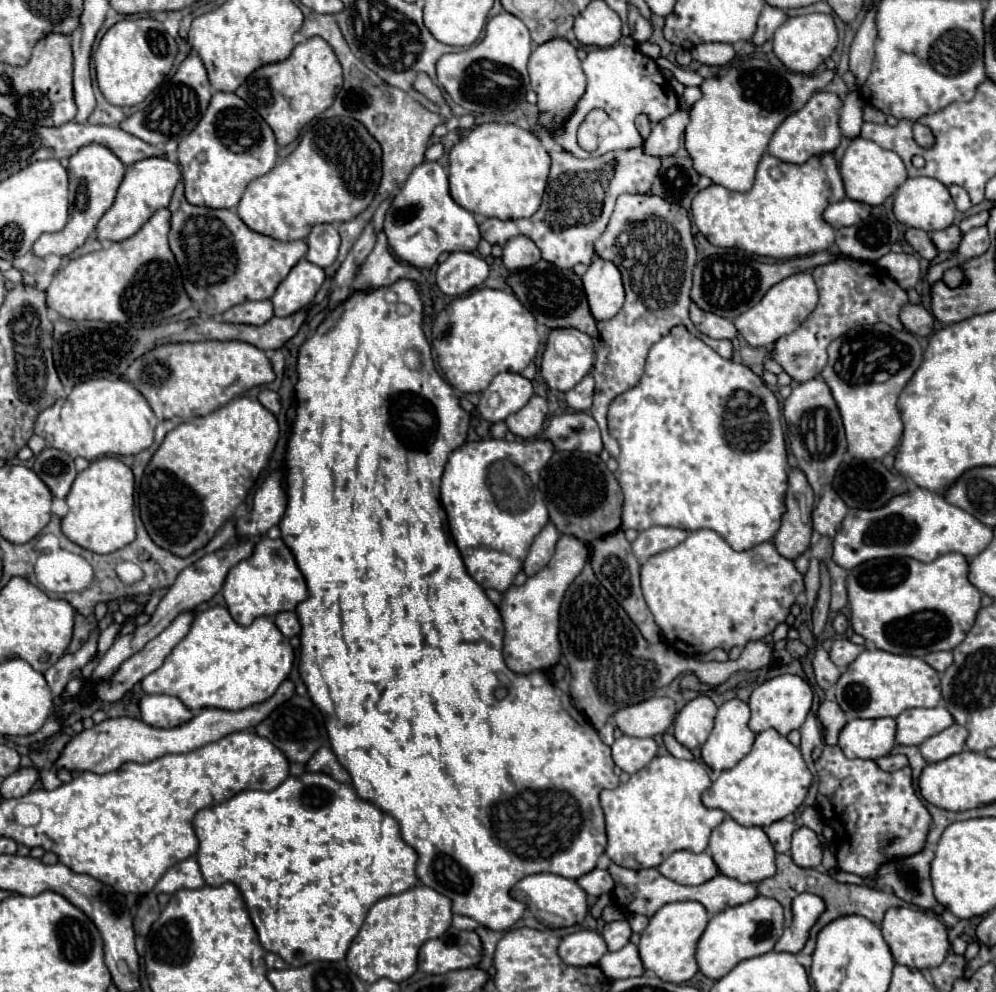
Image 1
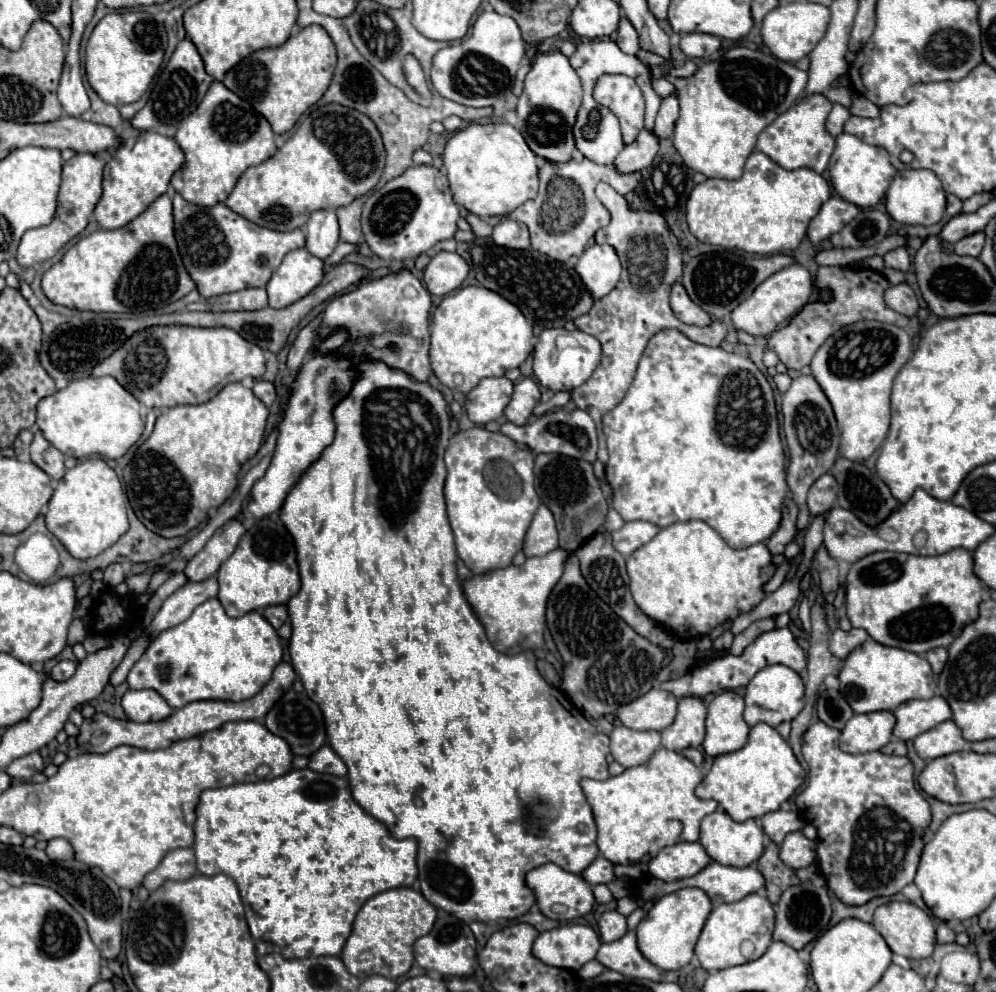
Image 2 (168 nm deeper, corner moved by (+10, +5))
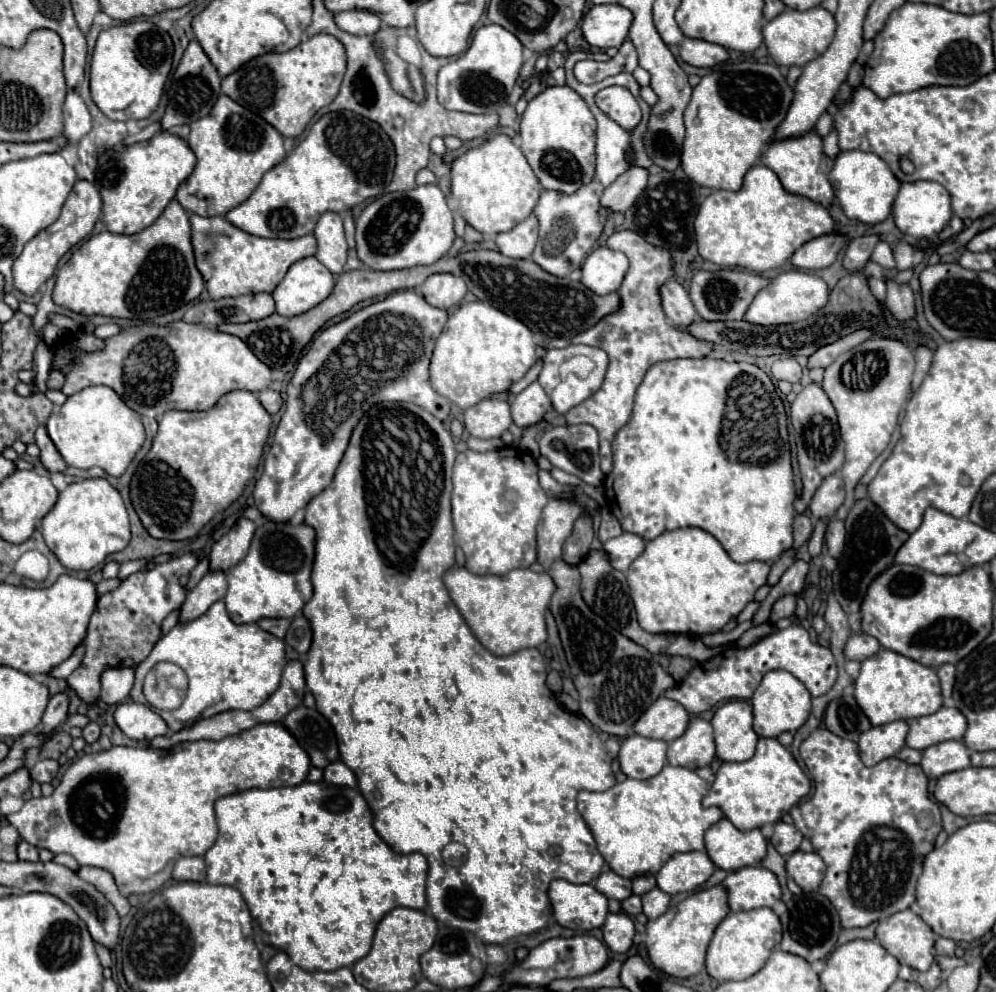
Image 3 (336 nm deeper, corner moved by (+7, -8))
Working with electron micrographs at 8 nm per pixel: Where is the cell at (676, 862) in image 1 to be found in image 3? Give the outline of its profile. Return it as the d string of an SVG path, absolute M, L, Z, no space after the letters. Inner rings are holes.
M705 851L677 853L657 873L657 887L669 895L689 893L705 883L715 871Z

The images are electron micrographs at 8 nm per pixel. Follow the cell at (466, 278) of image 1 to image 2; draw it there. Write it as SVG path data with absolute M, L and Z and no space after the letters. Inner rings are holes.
M440 252L424 268L424 282L430 294L446 296L460 288L468 276L468 264L456 252Z

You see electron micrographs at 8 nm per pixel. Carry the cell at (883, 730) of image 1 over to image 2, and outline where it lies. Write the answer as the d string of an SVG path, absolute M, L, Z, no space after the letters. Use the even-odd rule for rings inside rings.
M892 712L856 714L840 736L840 748L848 754L864 754L880 750L892 738L896 716Z

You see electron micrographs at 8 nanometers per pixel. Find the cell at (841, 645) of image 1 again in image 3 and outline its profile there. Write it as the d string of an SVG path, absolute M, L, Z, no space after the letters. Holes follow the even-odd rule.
M857 633L851 635L849 641L845 643L845 659L849 661L865 661L871 655L875 655L879 651L879 641L875 637Z

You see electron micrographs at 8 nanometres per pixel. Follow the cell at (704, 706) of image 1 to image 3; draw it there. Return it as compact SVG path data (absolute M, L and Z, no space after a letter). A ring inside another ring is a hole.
M693 717L681 737L669 743L669 765L681 765L687 769L705 767L715 757L713 727L701 717Z

